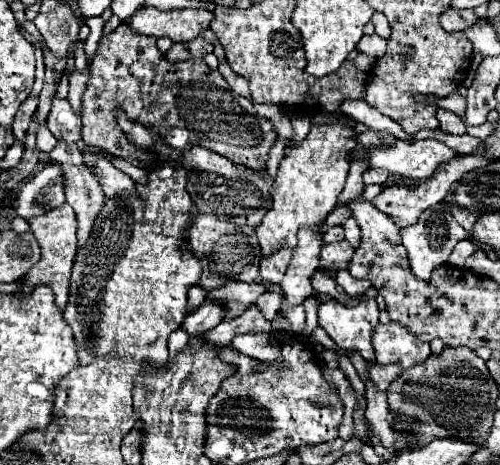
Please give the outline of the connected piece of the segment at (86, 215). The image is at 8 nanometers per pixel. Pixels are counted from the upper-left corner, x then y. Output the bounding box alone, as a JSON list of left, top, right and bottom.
[47,94,105,246]

